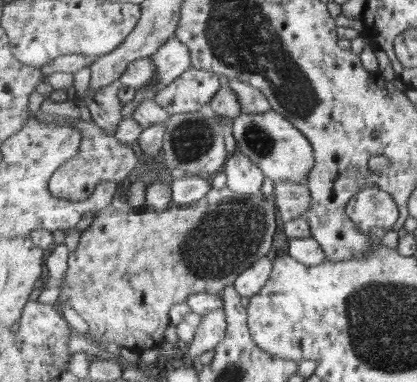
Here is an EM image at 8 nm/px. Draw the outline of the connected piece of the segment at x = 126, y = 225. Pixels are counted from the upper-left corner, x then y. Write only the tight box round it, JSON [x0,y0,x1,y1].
[58,187,282,352]

